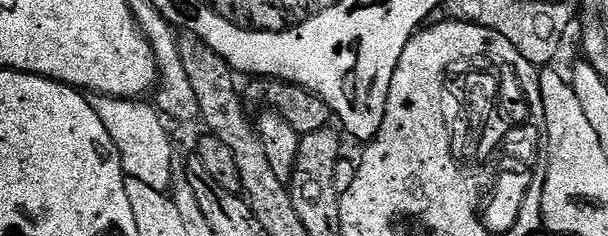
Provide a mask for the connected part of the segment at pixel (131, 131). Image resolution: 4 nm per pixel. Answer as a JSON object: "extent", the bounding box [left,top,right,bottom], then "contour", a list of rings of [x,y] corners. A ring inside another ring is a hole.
{"extent":[90,94,174,192],"contour":[[[93,94],[90,102],[118,149],[125,176],[142,181],[153,189],[171,192],[174,182],[172,141],[159,113],[150,104],[144,103],[148,101],[115,99],[109,95]]]}

